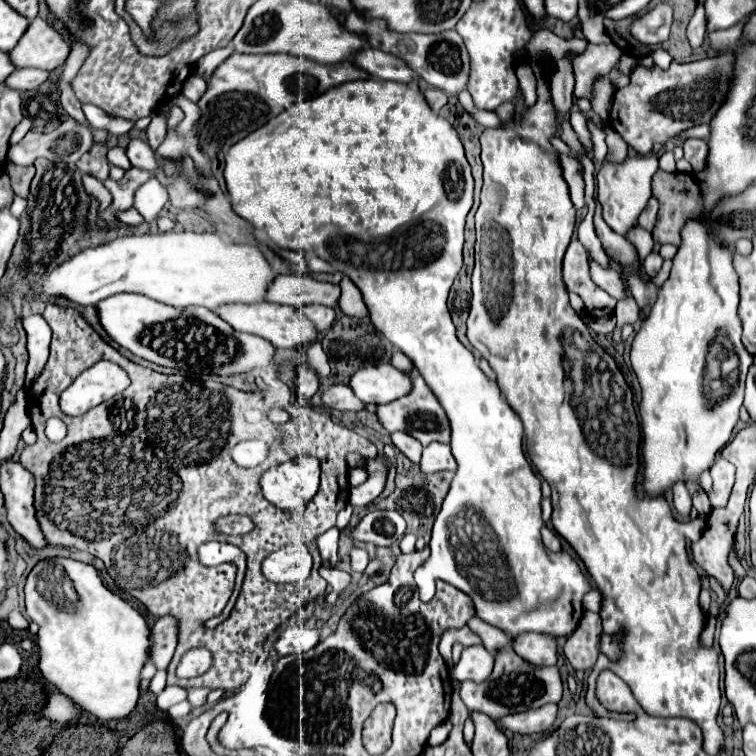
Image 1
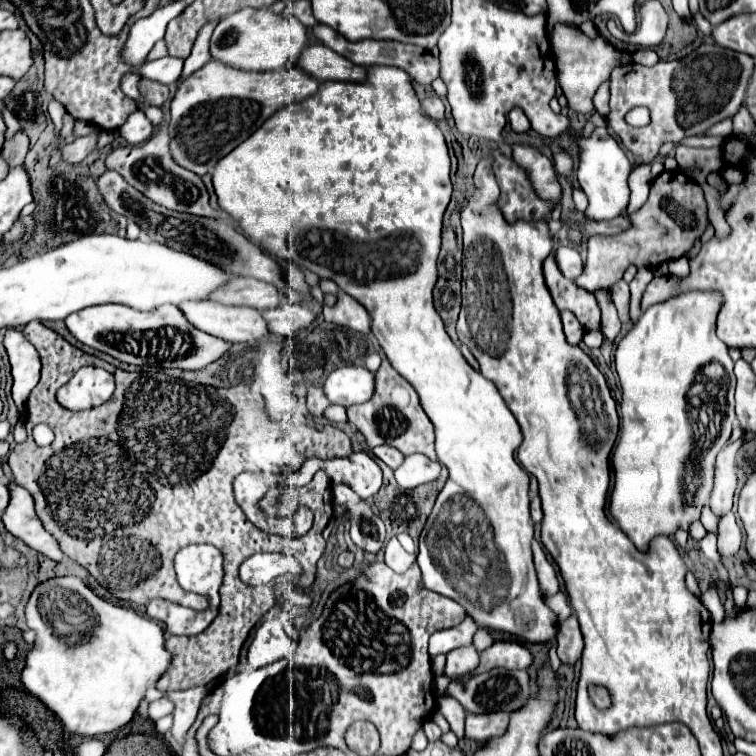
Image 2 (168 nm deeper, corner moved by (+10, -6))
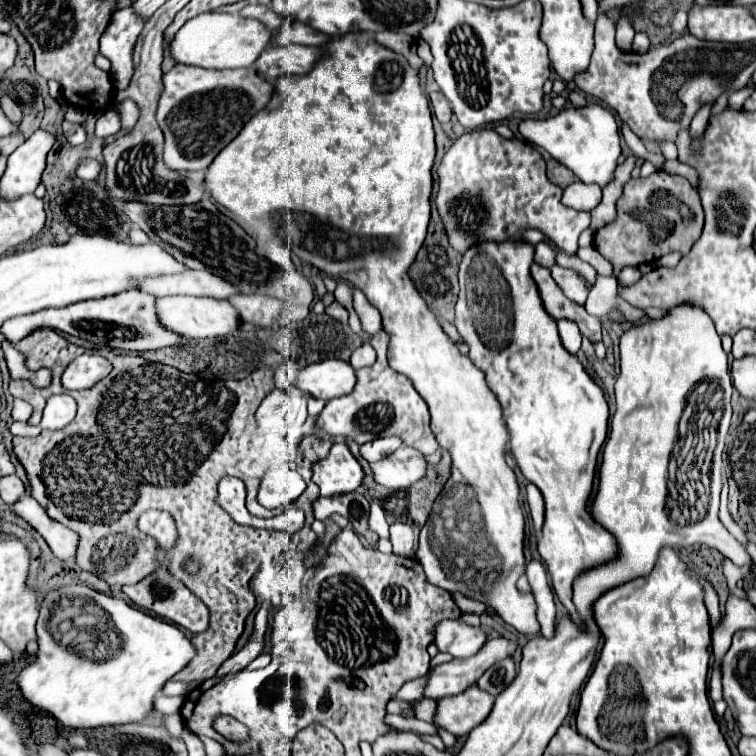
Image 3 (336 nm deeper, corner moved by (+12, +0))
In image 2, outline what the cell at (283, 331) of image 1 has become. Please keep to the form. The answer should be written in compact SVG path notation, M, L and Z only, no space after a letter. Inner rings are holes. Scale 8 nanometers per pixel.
M188 301L186 305L180 305L180 309L194 327L230 343L252 343L268 335L262 313L246 305Z

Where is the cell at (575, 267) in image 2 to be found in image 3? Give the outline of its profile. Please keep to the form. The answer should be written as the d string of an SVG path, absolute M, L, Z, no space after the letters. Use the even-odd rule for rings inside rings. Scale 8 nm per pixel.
M540 241L540 243L536 243L534 245L534 261L538 263L538 265L542 265L542 267L552 267L554 265L554 249L546 243L546 241Z

